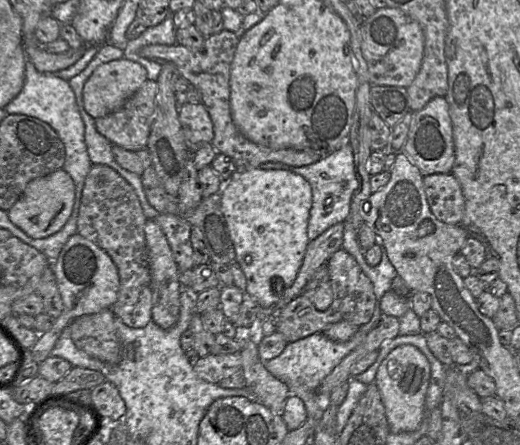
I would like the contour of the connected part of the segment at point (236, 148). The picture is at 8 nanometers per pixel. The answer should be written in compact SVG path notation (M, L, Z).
M222 30L205 38L200 50L191 50L180 44L150 44L139 50L139 55L161 65L173 63L180 74L189 80L201 93L202 104L206 107L213 123L214 137L212 146L218 153L228 156L235 165L235 173L259 168L267 162L277 162L293 167L307 166L322 157L316 153L299 151L292 148L271 148L248 140L233 122L230 110L230 71L231 64L240 40L240 36L228 30Z

